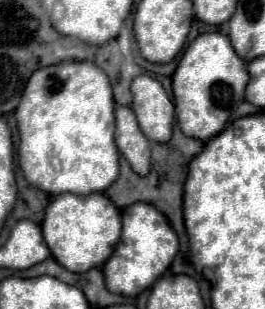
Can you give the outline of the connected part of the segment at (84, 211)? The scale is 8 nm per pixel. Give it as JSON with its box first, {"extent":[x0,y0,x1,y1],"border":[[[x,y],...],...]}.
{"extent":[42,193,120,273],"border":[[[64,193],[50,201],[42,221],[42,235],[54,255],[54,259],[72,273],[84,273],[92,267],[100,267],[114,251],[120,235],[120,209],[104,195],[72,195]]]}

